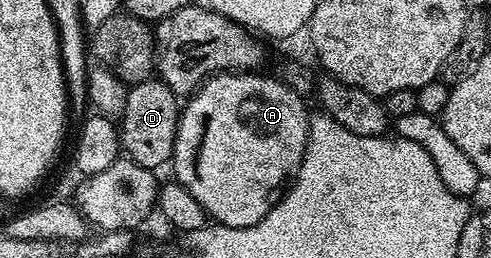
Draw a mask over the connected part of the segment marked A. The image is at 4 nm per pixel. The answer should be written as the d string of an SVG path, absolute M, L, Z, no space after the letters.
M262 72L209 75L185 99L178 115L172 155L173 177L191 192L215 223L224 226L251 226L259 222L274 205L279 191L298 173L298 165L306 151L312 114L302 103L305 102L303 95L297 94L281 77L269 78L258 73Z

